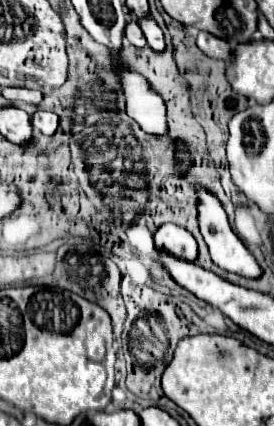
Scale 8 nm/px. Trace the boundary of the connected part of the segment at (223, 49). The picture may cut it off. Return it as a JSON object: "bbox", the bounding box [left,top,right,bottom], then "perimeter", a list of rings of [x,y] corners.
{"bbox":[197,31,233,63],"perimeter":[[[205,31],[199,33],[199,39],[197,39],[197,47],[207,55],[207,57],[213,57],[213,59],[221,59],[225,63],[229,63],[233,59],[233,49],[229,43],[217,39],[215,35],[209,35]]]}

